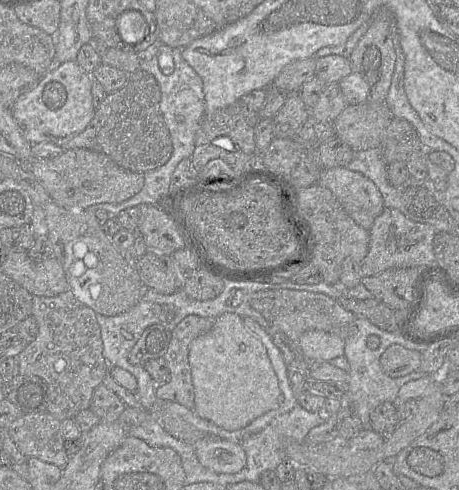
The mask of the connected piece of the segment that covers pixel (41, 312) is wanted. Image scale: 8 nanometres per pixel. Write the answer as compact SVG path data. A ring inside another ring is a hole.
M70 289L54 296L33 296L32 316L38 324L38 336L27 344L17 357L19 374L38 376L47 384L46 411L59 421L73 419L82 410L89 409L94 390L109 373L109 364L103 357L100 326L94 310L80 302Z

